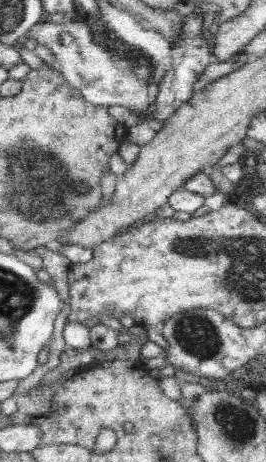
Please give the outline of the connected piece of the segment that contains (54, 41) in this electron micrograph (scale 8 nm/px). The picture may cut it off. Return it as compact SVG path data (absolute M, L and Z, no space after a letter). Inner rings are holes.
M79 18L74 22L66 20L62 24L52 24L45 20L35 24L26 37L51 50L59 72L69 86L79 91L88 103L107 107L125 106L143 120L151 112L154 100L148 96L147 75L119 64L111 50L100 48L92 36L89 20Z

